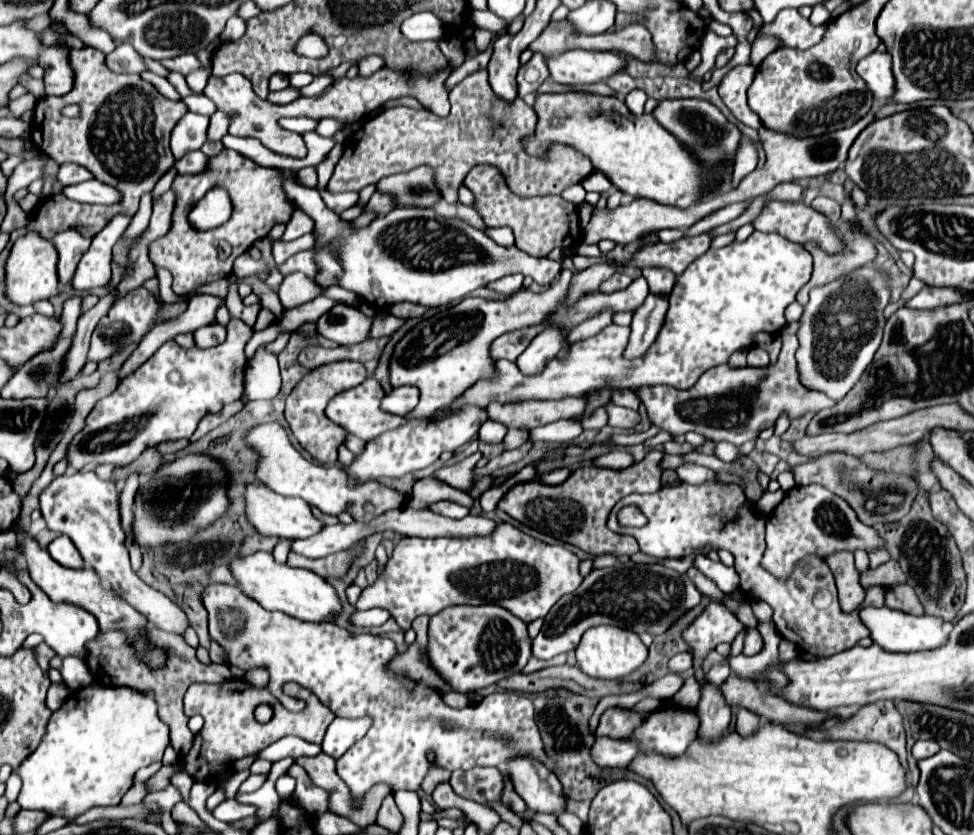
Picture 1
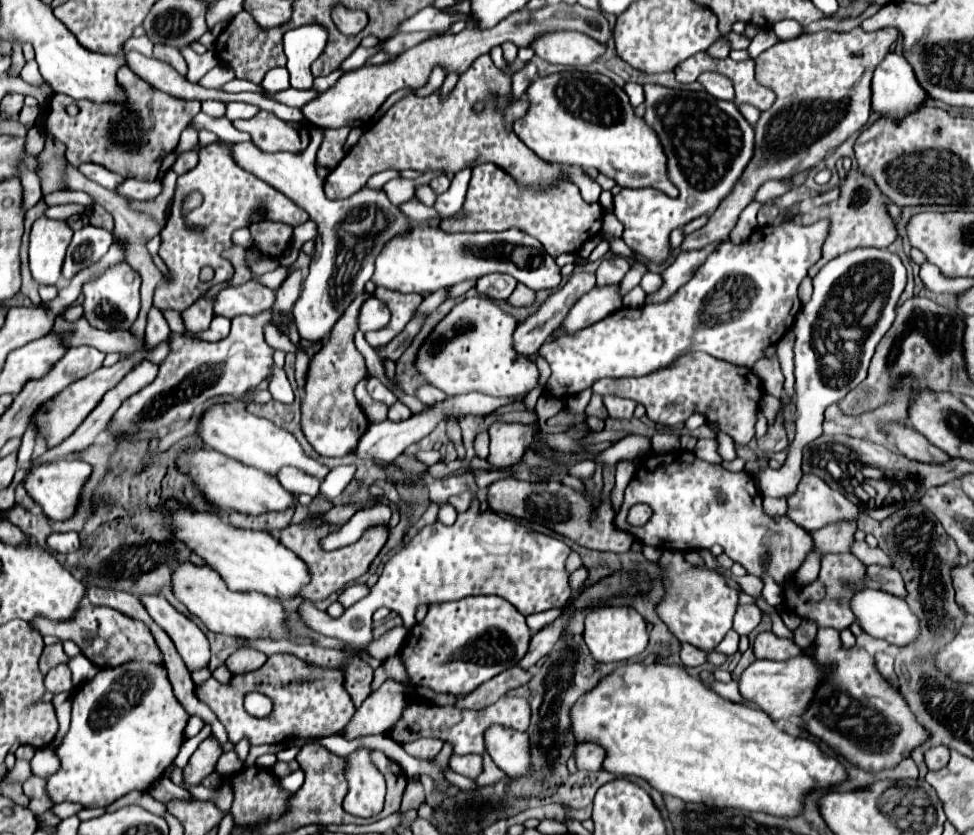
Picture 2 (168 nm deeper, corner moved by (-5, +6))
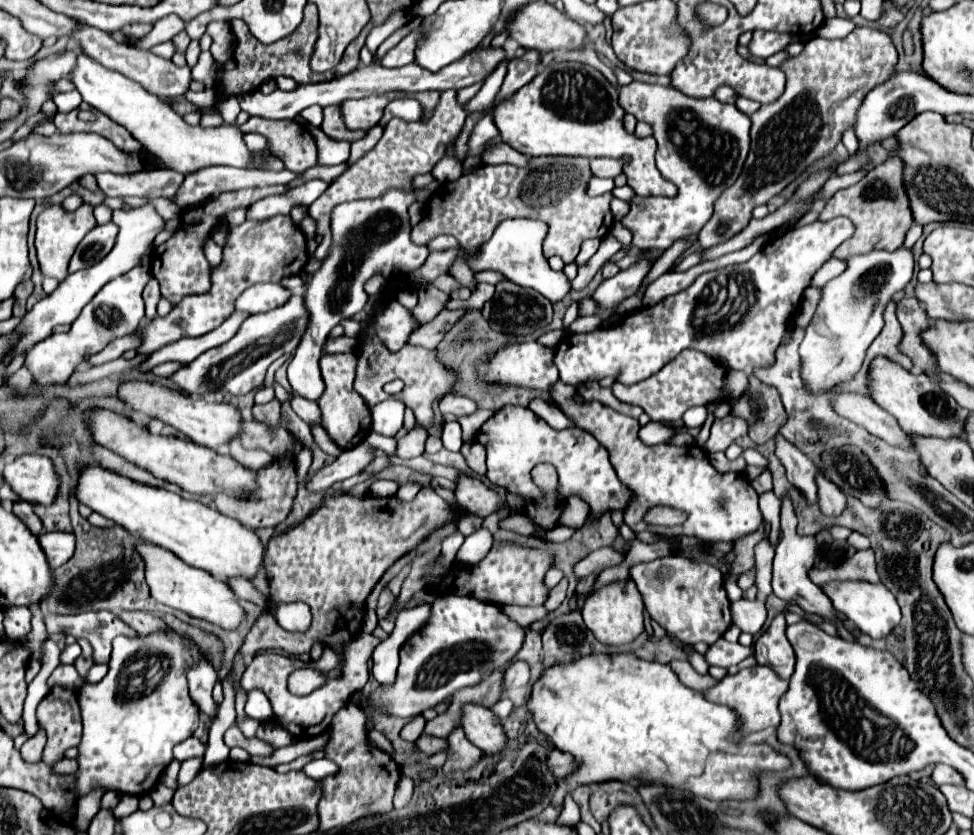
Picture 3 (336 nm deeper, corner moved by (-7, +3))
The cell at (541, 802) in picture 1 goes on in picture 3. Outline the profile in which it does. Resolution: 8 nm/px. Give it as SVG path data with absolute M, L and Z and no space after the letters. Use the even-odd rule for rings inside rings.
M465 704L461 708L461 728L467 740L485 754L495 754L503 748L501 720L485 706Z

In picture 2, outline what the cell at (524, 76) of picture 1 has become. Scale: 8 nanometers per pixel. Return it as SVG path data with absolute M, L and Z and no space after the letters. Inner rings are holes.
M525 63L525 67L519 69L519 71L513 75L513 81L515 81L515 85L513 85L513 95L521 97L535 79L537 79L537 65L535 65L535 63Z

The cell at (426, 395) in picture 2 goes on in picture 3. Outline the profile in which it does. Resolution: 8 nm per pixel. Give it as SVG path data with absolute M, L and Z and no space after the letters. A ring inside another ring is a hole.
M453 392L446 394L438 401L441 413L451 413L456 416L467 416L477 410L477 404L466 396L457 396Z

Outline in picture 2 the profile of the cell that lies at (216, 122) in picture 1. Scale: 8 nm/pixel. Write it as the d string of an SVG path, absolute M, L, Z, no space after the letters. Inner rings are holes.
M227 103L225 117L227 117L229 121L235 121L235 119L249 119L249 117L253 117L257 111L259 111L259 107L249 105L249 103Z

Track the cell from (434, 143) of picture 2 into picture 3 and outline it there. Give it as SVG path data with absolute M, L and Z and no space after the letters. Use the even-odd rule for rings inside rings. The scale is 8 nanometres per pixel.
M441 92L441 100L435 108L435 114L427 122L403 122L399 118L393 118L377 142L377 146L351 164L335 182L329 184L329 188L309 206L309 214L317 220L317 234L323 236L321 244L317 246L313 258L319 262L327 258L333 238L331 238L331 210L337 204L351 202L351 200L367 200L367 198L381 198L387 190L413 190L413 178L417 174L427 174L433 170L433 166L441 160L445 154L445 146L461 132L465 122L465 108L457 104L455 100L457 92Z

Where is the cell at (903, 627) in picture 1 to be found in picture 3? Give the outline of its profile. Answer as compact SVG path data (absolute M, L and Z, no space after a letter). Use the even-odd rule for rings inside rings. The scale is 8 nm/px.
M831 580L821 584L821 590L831 598L833 606L845 614L863 634L869 634L871 638L885 638L901 620L901 610L895 600L895 596L883 586L883 584L873 584L865 580Z

